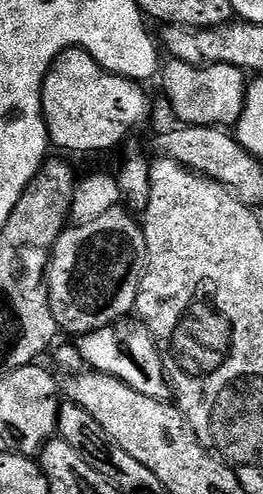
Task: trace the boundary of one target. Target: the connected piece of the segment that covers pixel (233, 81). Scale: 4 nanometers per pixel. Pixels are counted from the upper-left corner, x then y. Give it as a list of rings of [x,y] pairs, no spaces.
[[[171,58],[162,65],[162,78],[166,94],[164,97],[182,125],[231,126],[237,122],[239,114],[242,113],[247,76],[240,68],[226,64],[195,68],[189,63]]]

